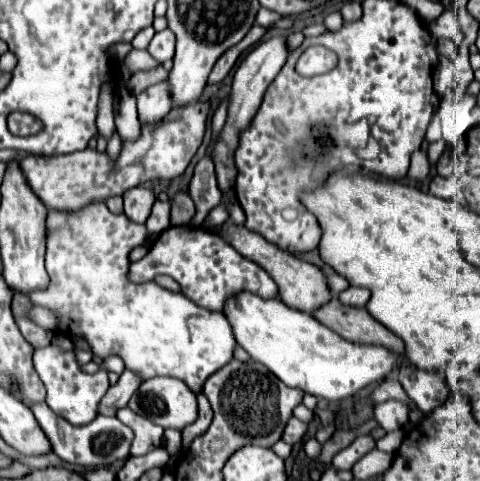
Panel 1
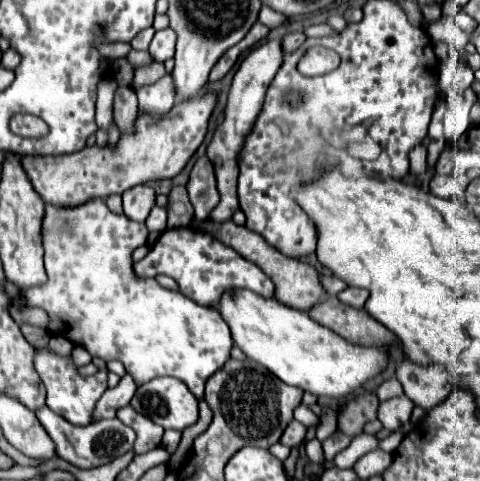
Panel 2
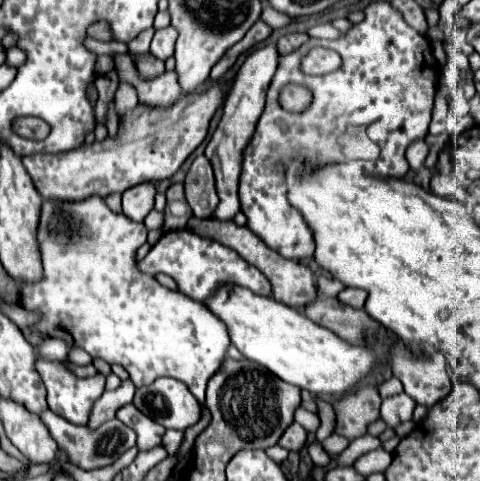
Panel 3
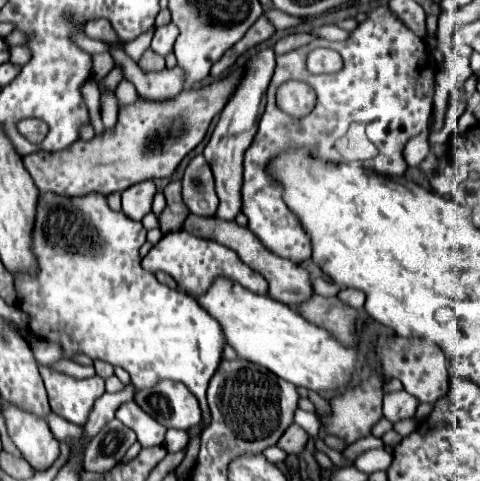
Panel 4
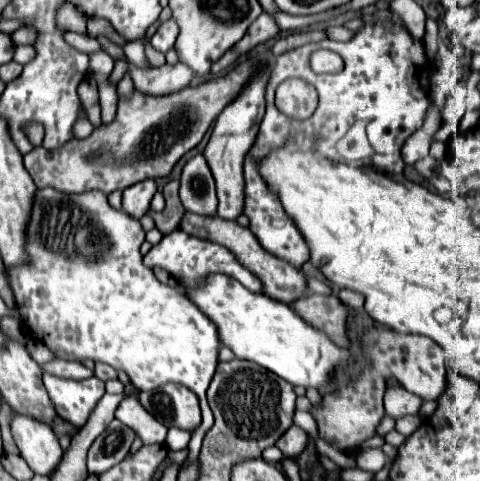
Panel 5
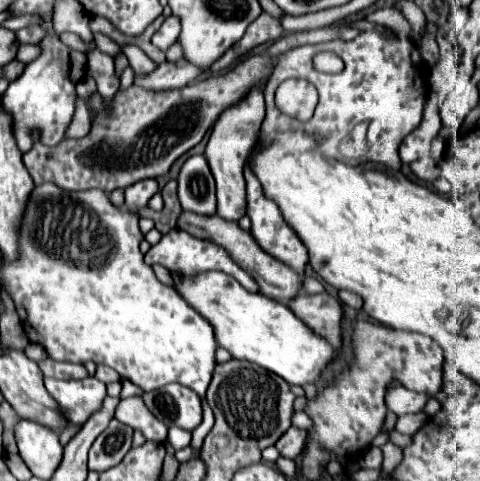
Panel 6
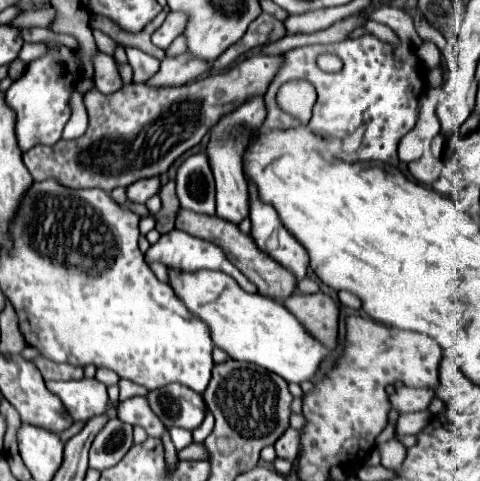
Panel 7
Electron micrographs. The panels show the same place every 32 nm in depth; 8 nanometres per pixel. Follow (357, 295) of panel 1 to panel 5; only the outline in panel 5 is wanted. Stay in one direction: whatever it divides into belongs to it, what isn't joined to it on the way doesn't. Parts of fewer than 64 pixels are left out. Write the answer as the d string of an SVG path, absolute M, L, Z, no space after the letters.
M340 290L340 292L338 292L338 298L340 298L346 306L350 306L350 308L354 308L354 310L362 310L362 306L364 306L364 296L358 294L358 292L352 292L352 290Z

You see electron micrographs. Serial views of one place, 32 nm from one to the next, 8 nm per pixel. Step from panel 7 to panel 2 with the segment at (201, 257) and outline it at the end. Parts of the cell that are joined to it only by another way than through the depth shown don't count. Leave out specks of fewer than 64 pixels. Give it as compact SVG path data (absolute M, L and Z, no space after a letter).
M192 228L164 230L158 242L146 254L146 258L134 264L134 270L138 276L148 276L148 278L154 278L158 274L172 276L178 282L180 292L202 306L216 304L222 292L234 290L234 288L248 288L264 298L274 296L272 280L268 280L268 276L258 266L244 260L236 250L232 250L230 246L224 246L220 240L208 234L200 234Z

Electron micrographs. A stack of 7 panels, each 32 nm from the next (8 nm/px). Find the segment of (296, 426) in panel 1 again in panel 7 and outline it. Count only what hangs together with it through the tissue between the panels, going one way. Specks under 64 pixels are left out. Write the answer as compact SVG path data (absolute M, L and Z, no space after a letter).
M288 428L288 432L284 432L284 436L280 436L280 440L276 440L274 444L276 454L288 462L296 462L298 452L300 452L300 434L294 428Z

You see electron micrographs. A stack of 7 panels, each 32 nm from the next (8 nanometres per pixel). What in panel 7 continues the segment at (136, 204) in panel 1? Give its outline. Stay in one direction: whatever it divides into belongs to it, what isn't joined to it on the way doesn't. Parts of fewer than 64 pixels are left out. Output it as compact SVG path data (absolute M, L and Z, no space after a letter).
M156 176L154 178L144 178L144 180L138 180L136 184L128 186L128 198L134 200L134 202L144 204L158 190L160 190L160 178L156 178Z

